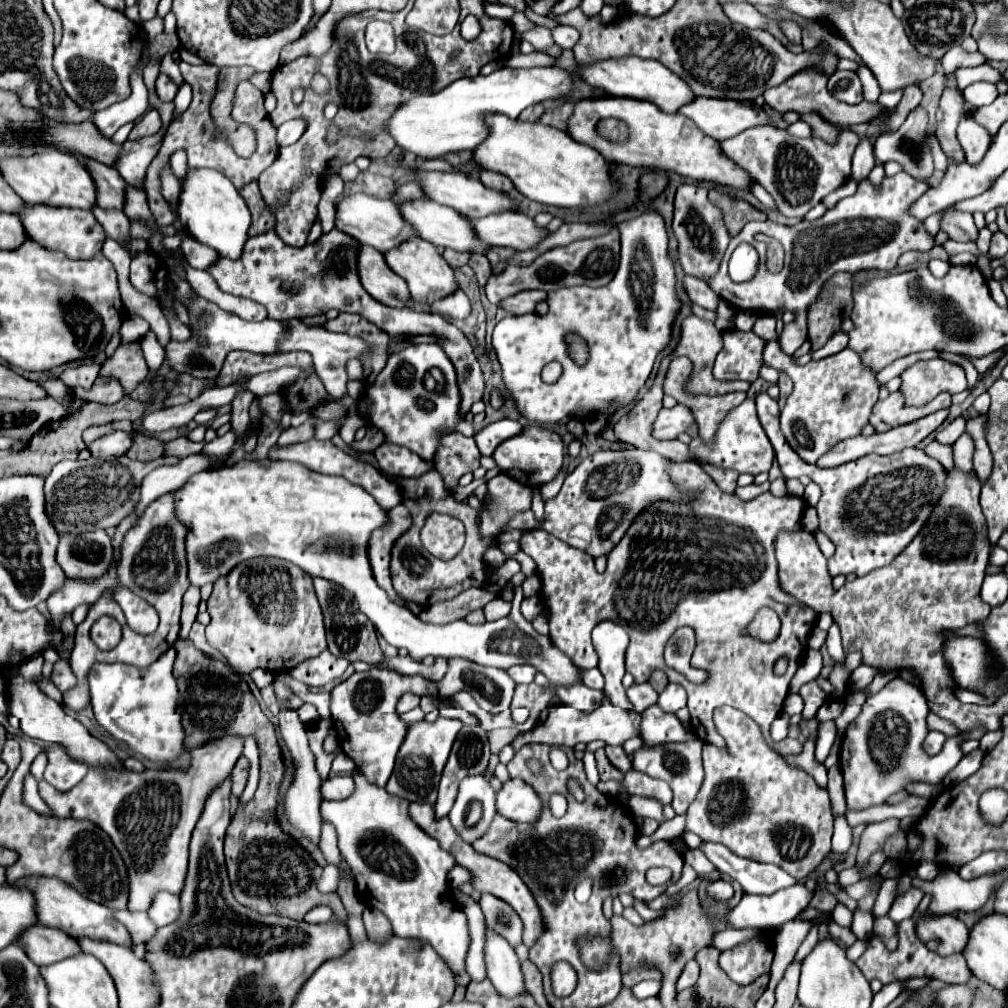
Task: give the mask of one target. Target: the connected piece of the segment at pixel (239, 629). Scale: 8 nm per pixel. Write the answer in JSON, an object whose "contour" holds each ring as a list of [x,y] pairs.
{"contour":[[[265,559],[259,567],[237,565],[217,579],[207,601],[207,611],[211,613],[207,641],[213,649],[221,651],[233,671],[241,675],[257,667],[279,675],[291,671],[301,659],[317,657],[327,649],[323,611],[311,575],[289,561],[281,561],[277,565],[277,577],[269,581],[267,577],[271,577],[273,571],[271,563],[265,565]]]}

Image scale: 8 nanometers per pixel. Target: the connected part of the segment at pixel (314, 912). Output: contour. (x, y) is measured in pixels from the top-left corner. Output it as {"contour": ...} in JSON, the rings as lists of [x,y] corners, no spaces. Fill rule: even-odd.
{"contour":[[[319,905],[319,907],[311,909],[311,911],[305,915],[305,921],[307,921],[307,923],[327,923],[327,921],[331,919],[331,915],[333,915],[333,911],[331,911],[329,907]]]}

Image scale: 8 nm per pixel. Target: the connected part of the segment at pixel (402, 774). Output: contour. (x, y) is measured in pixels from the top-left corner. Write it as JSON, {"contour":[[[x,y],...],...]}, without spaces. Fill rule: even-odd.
{"contour":[[[439,717],[435,723],[429,723],[425,719],[409,723],[405,741],[397,753],[393,775],[389,777],[389,783],[385,789],[389,793],[401,795],[413,803],[431,803],[433,805],[437,799],[437,789],[439,789],[439,779],[443,773],[443,767],[447,763],[455,735],[459,733],[461,727],[463,727],[461,721],[445,719],[445,717]]]}

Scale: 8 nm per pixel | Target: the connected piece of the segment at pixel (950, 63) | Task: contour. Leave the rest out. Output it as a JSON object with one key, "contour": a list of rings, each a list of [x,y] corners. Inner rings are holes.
{"contour":[[[955,45],[955,47],[951,47],[945,55],[943,55],[943,59],[941,59],[941,67],[943,67],[943,71],[945,73],[953,73],[955,69],[959,69],[959,67],[975,67],[975,65],[981,65],[981,63],[985,63],[987,59],[977,51],[977,53],[967,53],[965,49],[961,49],[959,45]]]}

